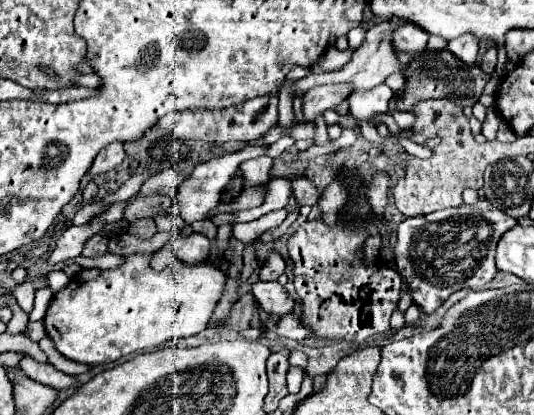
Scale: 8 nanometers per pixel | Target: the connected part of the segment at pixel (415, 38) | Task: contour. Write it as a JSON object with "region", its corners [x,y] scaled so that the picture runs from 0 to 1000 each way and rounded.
{"region":[[[770,58],[747,67],[736,87],[740,116],[766,130],[792,125],[800,116],[800,96],[803,96],[803,82],[796,72],[785,72],[785,63],[770,63]]]}

